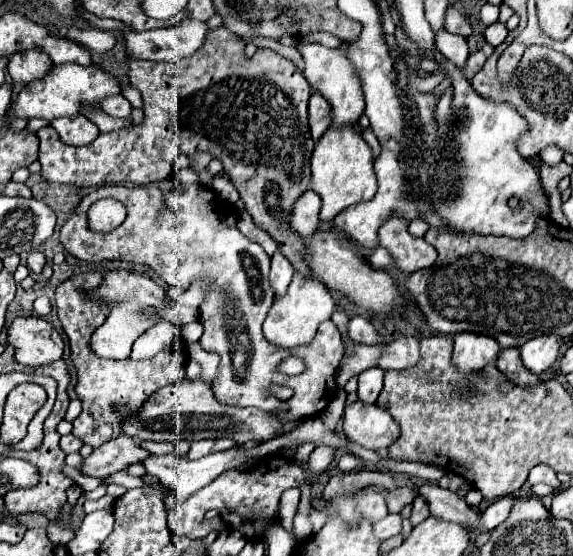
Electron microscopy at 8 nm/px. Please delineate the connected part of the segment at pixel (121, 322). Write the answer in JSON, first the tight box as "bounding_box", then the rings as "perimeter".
{"bounding_box":[89,268,199,358],"perimeter":[[[127,268],[107,270],[103,274],[103,282],[95,290],[91,290],[89,296],[105,302],[111,310],[105,322],[91,336],[89,346],[99,358],[127,358],[133,342],[161,320],[167,320],[175,326],[185,326],[189,322],[195,322],[199,316],[197,308],[189,308],[175,300],[169,300],[167,290],[159,286],[153,278],[145,276],[143,272],[127,270]]]}

